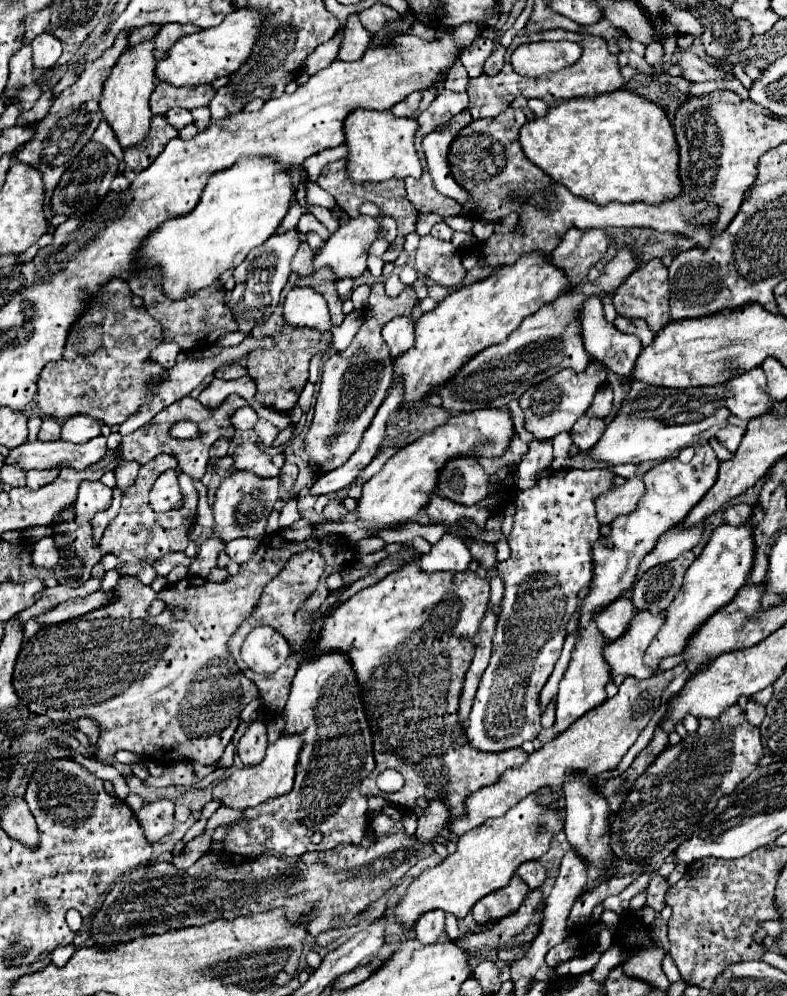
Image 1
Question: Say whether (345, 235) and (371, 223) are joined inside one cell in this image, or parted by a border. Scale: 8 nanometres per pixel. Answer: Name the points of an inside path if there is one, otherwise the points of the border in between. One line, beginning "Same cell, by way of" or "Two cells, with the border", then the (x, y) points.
Same cell, by way of (357, 226)

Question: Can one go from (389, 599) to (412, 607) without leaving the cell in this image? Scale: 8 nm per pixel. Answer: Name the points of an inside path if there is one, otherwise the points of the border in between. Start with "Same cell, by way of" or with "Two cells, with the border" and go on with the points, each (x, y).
Same cell, by way of (399, 606)

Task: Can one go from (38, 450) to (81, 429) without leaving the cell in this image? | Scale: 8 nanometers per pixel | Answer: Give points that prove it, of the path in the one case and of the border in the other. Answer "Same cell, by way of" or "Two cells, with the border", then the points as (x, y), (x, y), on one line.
Two cells, with the border (60, 438), (64, 439), (65, 441), (70, 441), (71, 443), (83, 444), (88, 443), (91, 439), (94, 439), (99, 435), (102, 435)

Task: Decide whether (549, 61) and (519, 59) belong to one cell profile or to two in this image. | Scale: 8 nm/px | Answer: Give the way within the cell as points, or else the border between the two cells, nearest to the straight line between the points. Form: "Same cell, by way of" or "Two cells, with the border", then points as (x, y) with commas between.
Same cell, by way of (534, 64)

